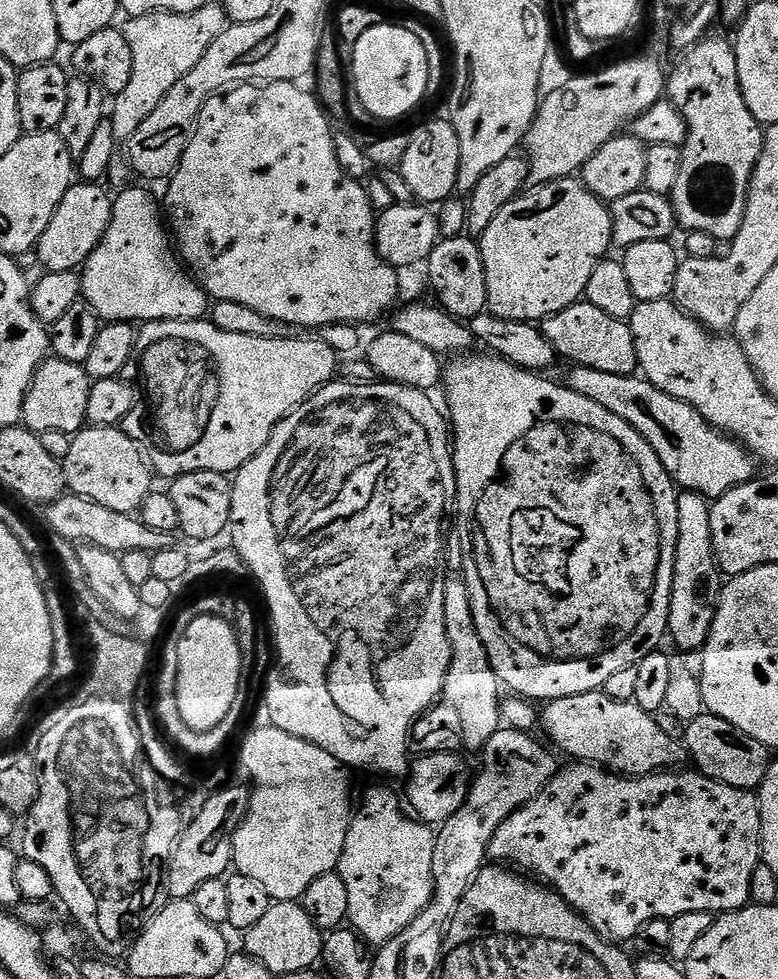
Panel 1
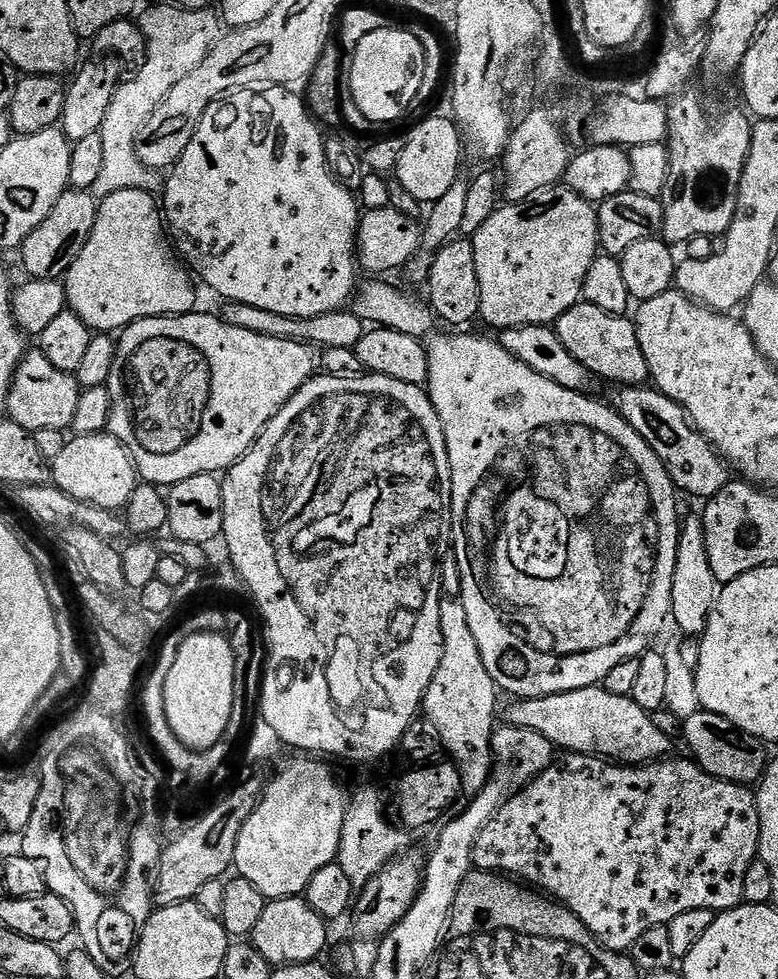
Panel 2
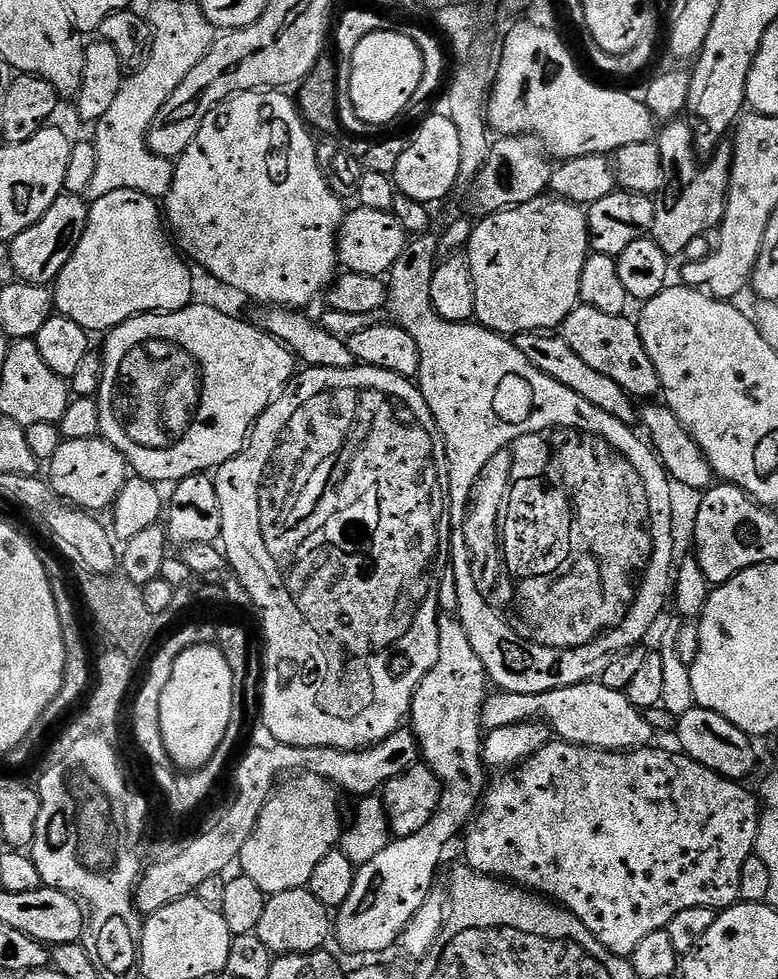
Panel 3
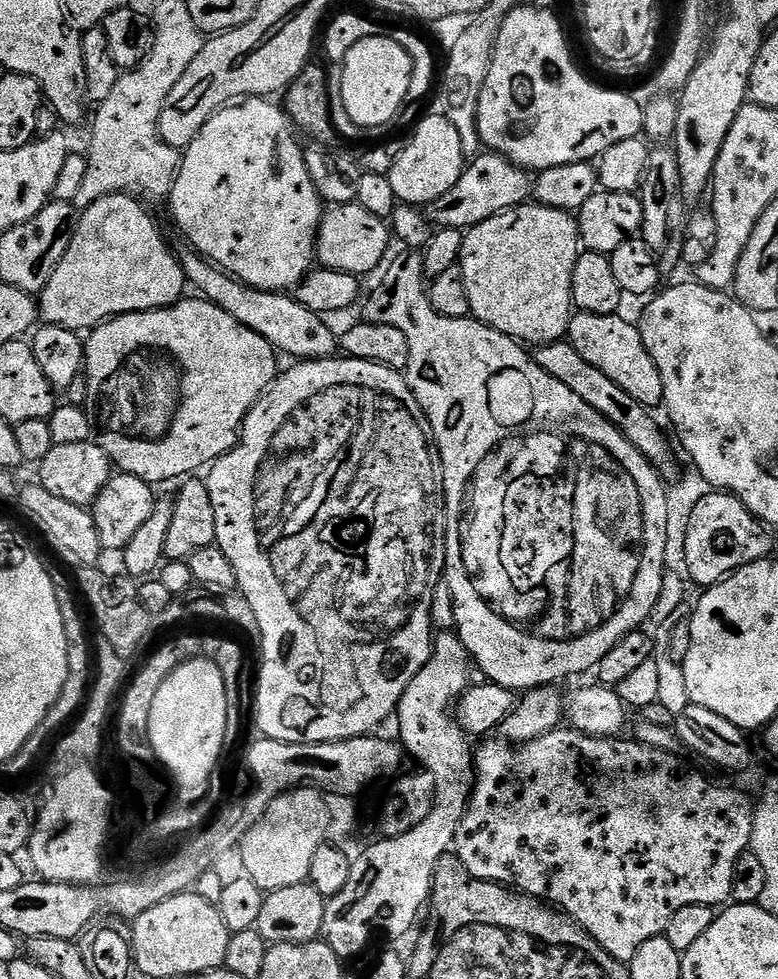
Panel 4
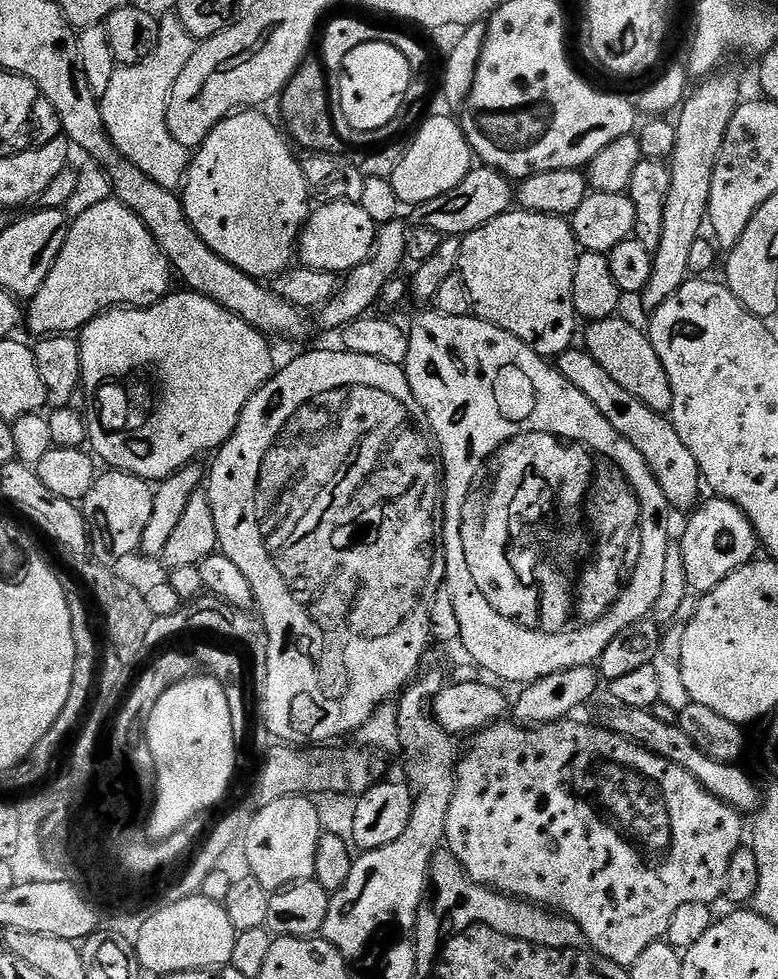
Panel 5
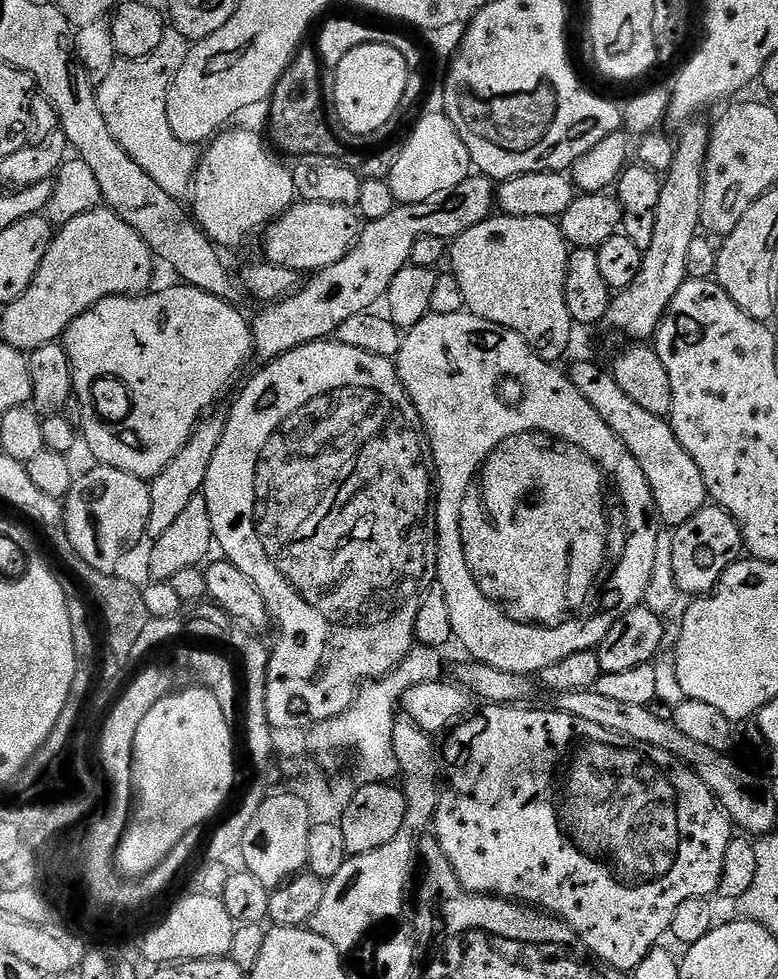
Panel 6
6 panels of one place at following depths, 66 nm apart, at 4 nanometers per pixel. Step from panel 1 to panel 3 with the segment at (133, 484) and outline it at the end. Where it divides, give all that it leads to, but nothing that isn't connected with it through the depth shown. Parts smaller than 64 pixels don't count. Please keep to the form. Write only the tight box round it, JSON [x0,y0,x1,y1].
[46,438,130,514]

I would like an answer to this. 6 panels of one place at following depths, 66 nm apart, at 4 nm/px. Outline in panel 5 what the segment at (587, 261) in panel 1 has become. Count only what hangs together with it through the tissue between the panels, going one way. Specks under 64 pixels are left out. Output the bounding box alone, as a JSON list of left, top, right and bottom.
[458,210,578,358]

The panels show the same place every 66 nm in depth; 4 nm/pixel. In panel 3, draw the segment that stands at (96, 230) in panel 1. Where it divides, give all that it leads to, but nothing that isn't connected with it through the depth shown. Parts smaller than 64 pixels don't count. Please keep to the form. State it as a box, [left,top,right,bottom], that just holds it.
[7,194,89,286]

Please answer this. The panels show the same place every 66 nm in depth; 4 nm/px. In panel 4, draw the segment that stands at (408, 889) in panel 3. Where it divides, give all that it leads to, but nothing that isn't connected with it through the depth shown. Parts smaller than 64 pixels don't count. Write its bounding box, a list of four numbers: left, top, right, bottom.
[322,631,476,958]

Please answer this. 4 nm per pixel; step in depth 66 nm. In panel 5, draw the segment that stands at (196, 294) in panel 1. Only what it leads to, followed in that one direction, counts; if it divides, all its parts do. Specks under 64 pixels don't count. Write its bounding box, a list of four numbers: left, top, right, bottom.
[26,199,174,337]

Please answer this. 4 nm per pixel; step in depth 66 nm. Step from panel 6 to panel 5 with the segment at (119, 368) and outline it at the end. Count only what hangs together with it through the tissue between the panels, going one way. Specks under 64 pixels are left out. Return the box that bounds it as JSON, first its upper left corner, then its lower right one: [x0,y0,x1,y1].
[78,290,274,482]

